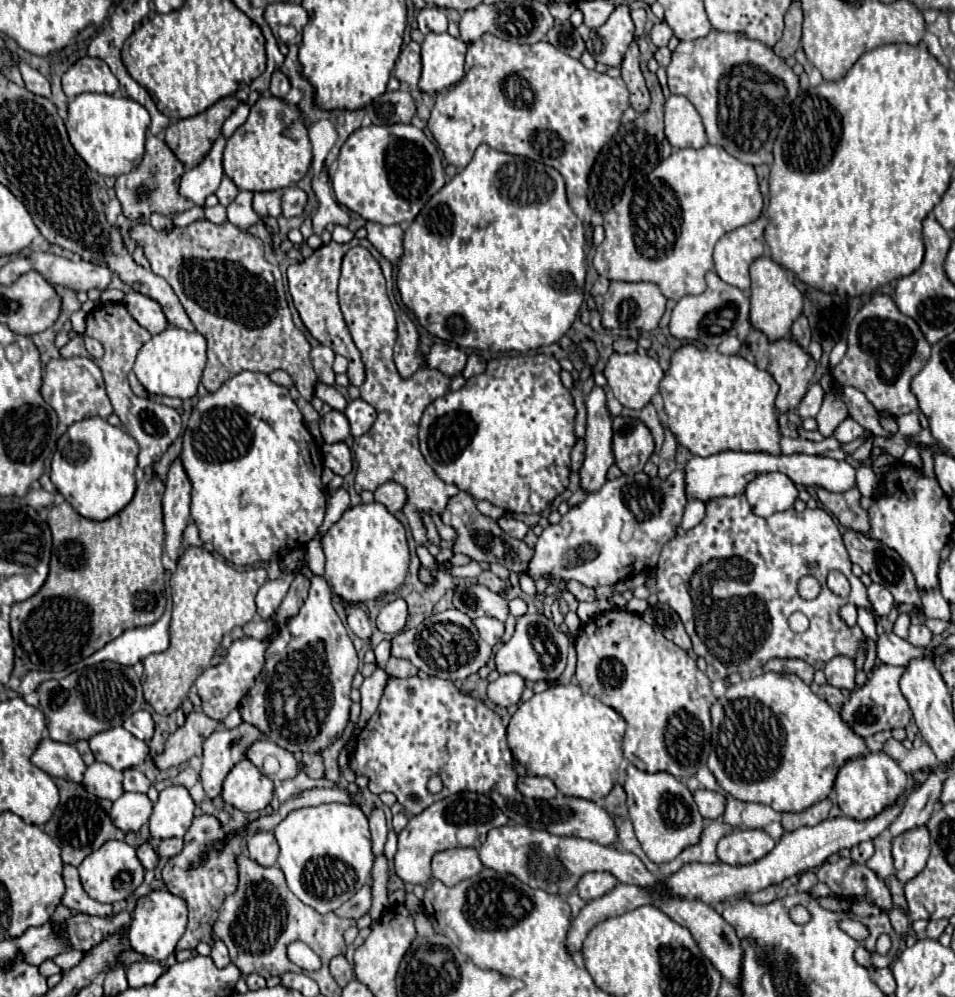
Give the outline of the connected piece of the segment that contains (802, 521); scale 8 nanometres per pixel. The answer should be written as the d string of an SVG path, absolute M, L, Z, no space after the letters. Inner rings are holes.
M744 495L716 497L716 499L710 499L710 501L706 503L706 515L704 515L704 519L702 519L696 527L688 529L686 535L676 535L676 537L672 537L672 539L664 545L664 549L662 549L662 553L660 553L660 559L658 559L658 565L656 565L656 573L658 573L656 593L658 593L658 601L660 601L660 603L668 603L668 605L682 617L682 623L684 623L684 627L686 627L686 633L688 633L690 639L692 639L692 649L694 649L694 653L696 653L698 657L702 657L702 659L708 663L708 671L706 671L706 673L708 673L708 677L710 677L712 681L714 681L714 679L726 679L726 677L730 677L730 675L734 675L734 673L738 673L738 675L748 675L748 673L752 673L752 671L756 671L756 669L762 669L762 667L766 665L766 663L748 663L748 659L768 659L768 661L774 659L774 657L782 657L782 659L802 659L802 661L810 663L814 669L822 669L820 665L828 663L828 661L830 661L832 657L836 657L836 655L856 657L858 643L864 639L860 627L852 627L852 629L850 629L850 627L846 627L846 625L840 621L840 617L838 617L838 609L840 609L844 603L854 603L854 605L858 605L858 607L870 607L868 597L866 597L866 587L862 585L862 581L860 581L858 577L852 575L850 569L852 569L852 563L850 563L850 559L848 559L848 553L846 553L846 547L844 547L840 529L838 529L838 525L834 523L834 519L832 519L824 509L820 509L820 507L816 507L816 509L804 509L802 513L798 513L796 509L788 509L788 511L782 511L782 513L774 513L774 515L770 515L770 517L756 517L756 515L750 513L750 505L748 505L748 501L746 501ZM810 561L818 561L818 567L814 567L814 569L806 567ZM832 569L844 573L844 575L848 577L850 585L852 585L852 591L850 591L850 595L848 595L846 599L834 595L834 593L828 589L828 585L826 585L826 575L828 575L828 571L832 571ZM804 575L816 577L816 579L820 581L820 585L822 585L820 595L818 595L816 599L812 599L812 601L806 601L806 599L802 599L802 597L798 595L798 581L800 581ZM794 611L802 611L802 613L810 619L810 627L808 627L804 633L794 633L794 631L788 627L788 617L790 617Z

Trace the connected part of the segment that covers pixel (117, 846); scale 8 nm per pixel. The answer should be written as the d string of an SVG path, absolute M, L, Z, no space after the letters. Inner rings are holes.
M108 841L98 851L90 853L82 865L78 867L84 891L100 901L100 903L114 903L126 899L142 881L144 881L144 867L136 857L136 849L124 841Z

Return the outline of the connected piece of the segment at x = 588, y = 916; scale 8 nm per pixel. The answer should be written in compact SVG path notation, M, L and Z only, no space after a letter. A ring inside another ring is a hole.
M624 883L616 885L604 897L586 903L586 907L580 911L578 917L574 917L574 921L570 925L570 931L568 931L568 937L566 937L568 953L574 955L582 949L582 941L586 939L588 931L596 923L606 921L606 919L616 917L616 915L622 915L622 913L632 911L632 909L642 907L642 905L650 905L650 903L654 903L652 893L644 891L642 887L624 885Z

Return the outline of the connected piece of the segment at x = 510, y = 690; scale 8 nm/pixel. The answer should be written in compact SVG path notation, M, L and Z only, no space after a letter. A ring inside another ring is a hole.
M508 673L508 675L500 675L496 681L492 681L488 685L488 697L502 707L510 707L516 705L522 697L524 691L524 679L516 673Z

